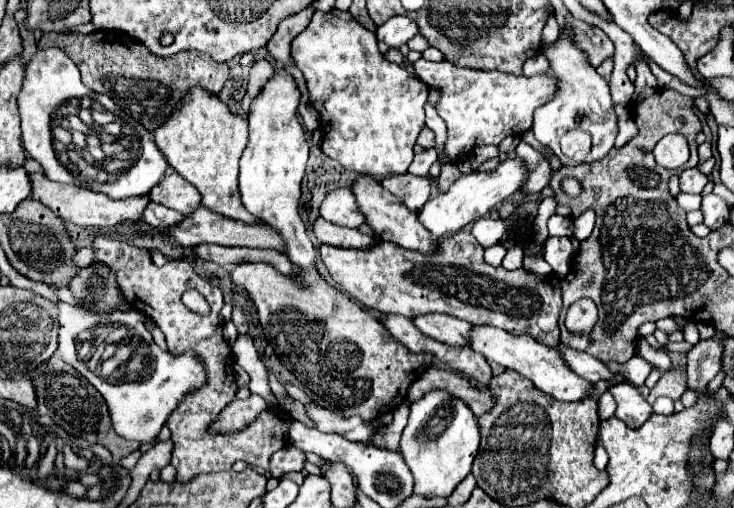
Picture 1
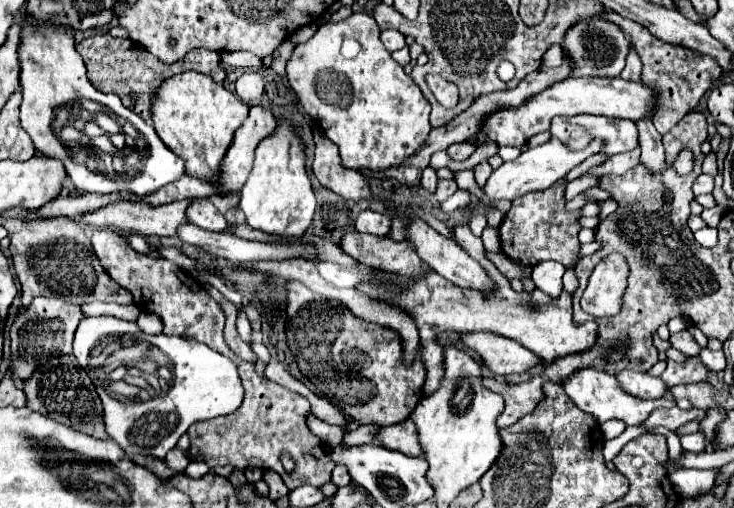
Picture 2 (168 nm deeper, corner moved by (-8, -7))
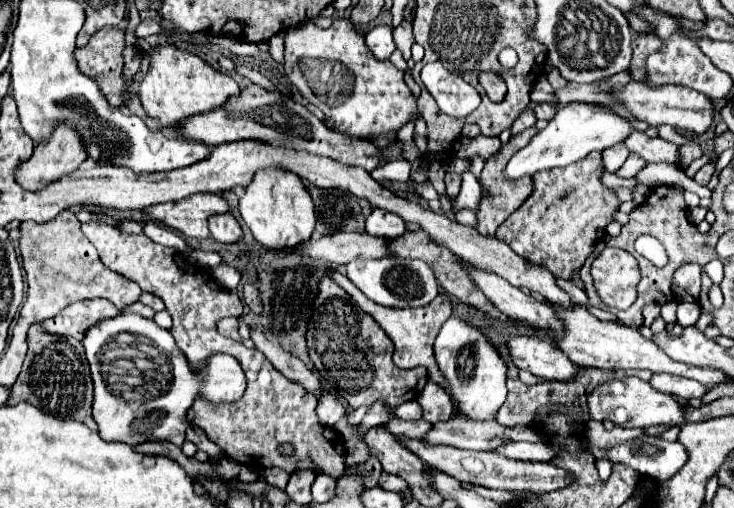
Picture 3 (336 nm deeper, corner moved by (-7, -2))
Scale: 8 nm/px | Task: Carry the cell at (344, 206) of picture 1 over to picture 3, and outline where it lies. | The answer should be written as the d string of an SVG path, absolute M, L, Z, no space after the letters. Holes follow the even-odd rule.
M372 209L372 213L366 217L366 233L396 239L406 233L406 221L396 213L384 209Z

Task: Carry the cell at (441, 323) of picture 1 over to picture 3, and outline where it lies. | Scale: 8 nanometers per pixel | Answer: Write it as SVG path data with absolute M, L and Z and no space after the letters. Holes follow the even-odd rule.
M512 335L508 341L508 355L518 369L526 369L544 381L572 381L582 369L546 337Z

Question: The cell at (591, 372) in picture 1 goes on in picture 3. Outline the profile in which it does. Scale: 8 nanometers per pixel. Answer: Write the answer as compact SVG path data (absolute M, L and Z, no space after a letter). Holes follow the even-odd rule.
M654 375L650 381L652 387L656 387L658 391L664 391L668 395L676 395L684 401L696 397L702 399L708 393L708 387L692 381L692 379L684 379L684 377L674 377L674 375Z

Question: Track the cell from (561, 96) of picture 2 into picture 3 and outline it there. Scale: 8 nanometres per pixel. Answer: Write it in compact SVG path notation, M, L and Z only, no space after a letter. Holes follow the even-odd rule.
M630 81L624 89L614 93L614 99L620 101L638 121L648 125L672 125L674 129L688 131L692 135L702 135L710 129L714 121L714 105L712 99L704 93L686 89L686 87L642 87L642 83Z

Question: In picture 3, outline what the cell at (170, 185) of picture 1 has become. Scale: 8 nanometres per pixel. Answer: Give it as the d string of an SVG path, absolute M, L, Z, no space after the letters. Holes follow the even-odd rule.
M216 215L210 219L210 233L216 241L220 243L228 243L228 245L234 245L234 243L240 243L244 233L238 225L238 221L232 217L232 215Z

